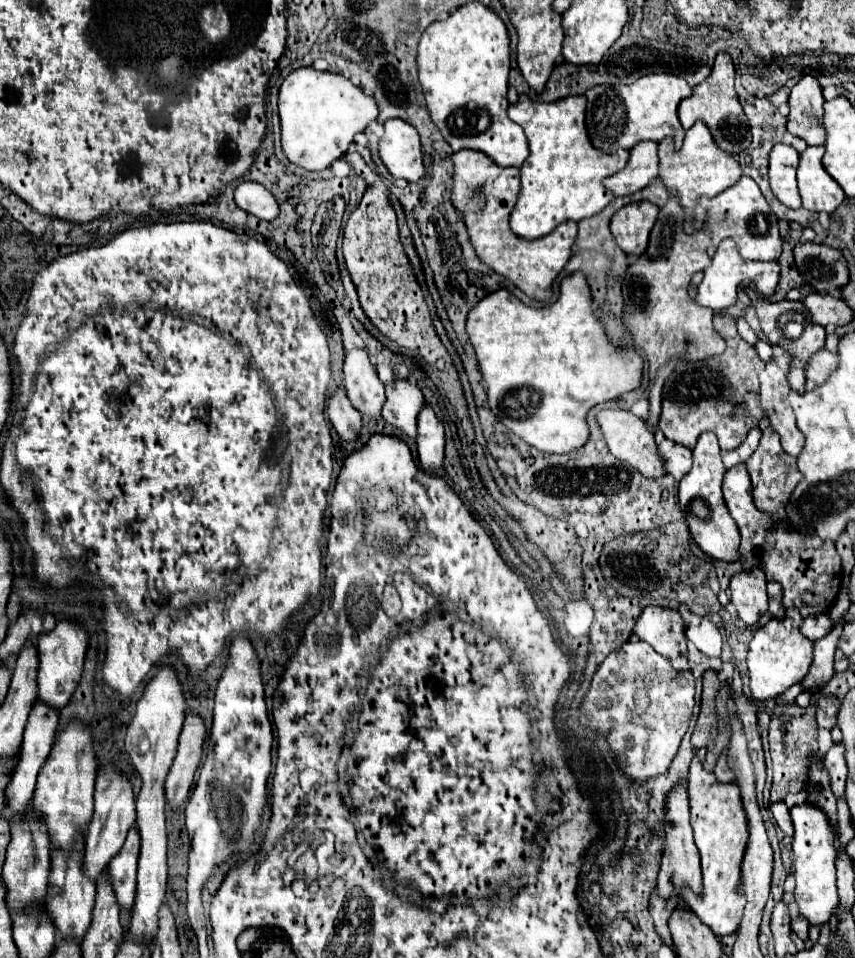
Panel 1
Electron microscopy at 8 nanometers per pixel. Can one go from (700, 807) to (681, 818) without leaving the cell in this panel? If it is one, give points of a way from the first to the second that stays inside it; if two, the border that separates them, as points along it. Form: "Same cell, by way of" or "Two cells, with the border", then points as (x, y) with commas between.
Two cells, with the border (686, 781), (689, 790), (691, 825), (693, 826), (695, 845), (697, 845), (697, 849), (700, 853), (700, 866), (702, 869)

